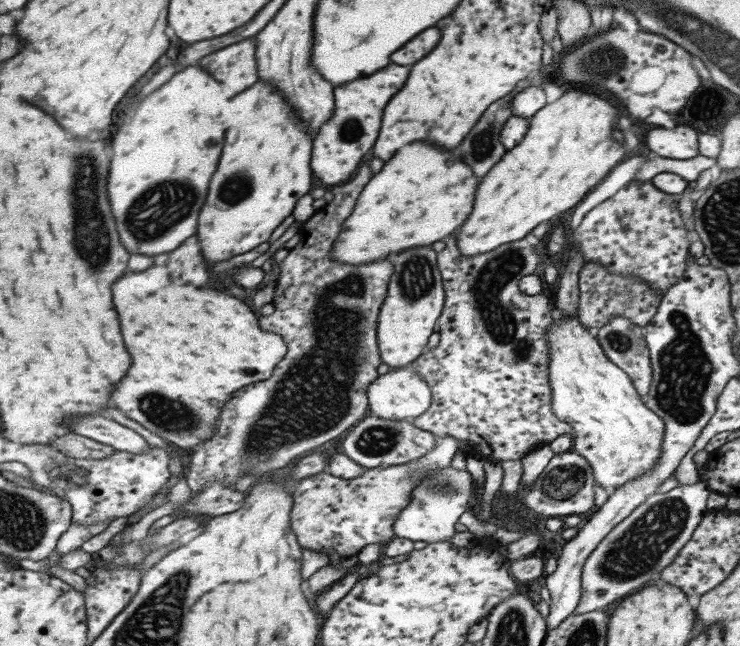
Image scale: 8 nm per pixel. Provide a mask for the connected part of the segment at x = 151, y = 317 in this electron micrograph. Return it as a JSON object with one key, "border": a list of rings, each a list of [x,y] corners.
{"border":[[[153,268],[137,274],[125,272],[125,276],[113,286],[113,306],[133,364],[127,378],[123,378],[123,382],[119,382],[109,394],[110,404],[123,411],[128,419],[177,448],[195,450],[211,440],[216,432],[215,426],[218,426],[219,412],[231,394],[241,386],[267,380],[287,352],[283,338],[273,331],[263,331],[257,313],[245,303],[217,290],[197,288],[193,284],[175,286],[167,280],[167,274],[153,274]]]}

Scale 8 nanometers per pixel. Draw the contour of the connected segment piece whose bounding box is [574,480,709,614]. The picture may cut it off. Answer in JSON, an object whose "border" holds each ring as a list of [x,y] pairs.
{"border":[[[703,481],[697,484],[677,485],[665,493],[653,493],[646,497],[637,508],[619,522],[599,541],[599,544],[589,553],[580,572],[580,597],[575,614],[585,614],[591,611],[599,611],[606,604],[614,600],[621,600],[627,595],[633,594],[643,586],[647,580],[651,580],[655,572],[661,572],[665,566],[673,561],[679,549],[689,540],[695,526],[707,512],[705,508],[707,494],[709,493]]]}

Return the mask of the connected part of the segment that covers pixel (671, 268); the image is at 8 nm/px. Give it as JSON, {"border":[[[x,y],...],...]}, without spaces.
{"border":[[[650,180],[643,183],[630,181],[603,201],[591,208],[573,229],[571,249],[579,249],[584,263],[597,262],[607,267],[612,274],[637,276],[663,294],[667,287],[675,285],[681,277],[683,269],[687,267],[685,259],[691,258],[687,248],[690,244],[689,230],[677,211],[677,202],[673,202],[671,194],[659,192]]]}

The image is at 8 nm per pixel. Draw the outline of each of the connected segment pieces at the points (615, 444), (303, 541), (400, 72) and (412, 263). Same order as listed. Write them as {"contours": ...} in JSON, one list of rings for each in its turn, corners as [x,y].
{"contours":[[[[554,312],[553,323],[545,329],[543,336],[549,348],[547,378],[551,388],[551,412],[560,422],[571,426],[575,434],[571,450],[589,463],[594,483],[606,489],[606,493],[610,495],[623,483],[635,479],[655,465],[661,451],[664,424],[658,415],[644,405],[644,399],[633,388],[629,376],[603,354],[594,331],[581,325],[576,315],[563,317]]],[[[443,436],[435,438],[435,445],[423,456],[400,465],[370,468],[363,471],[359,476],[351,479],[337,478],[327,474],[324,470],[317,474],[302,478],[297,487],[291,492],[292,505],[289,511],[289,524],[301,548],[329,554],[334,550],[339,557],[349,557],[366,544],[385,544],[393,536],[393,522],[397,514],[409,504],[411,490],[419,480],[423,480],[429,472],[441,470],[450,466],[453,454],[460,448],[460,443],[453,436]]],[[[389,64],[383,70],[355,80],[347,82],[347,86],[339,86],[333,90],[335,96],[335,110],[333,116],[329,118],[327,124],[319,128],[319,134],[313,138],[313,148],[311,148],[311,172],[325,184],[343,184],[351,176],[351,172],[359,166],[361,158],[371,150],[377,132],[379,132],[379,120],[383,114],[385,104],[389,98],[401,90],[405,78],[407,78],[409,68],[407,66],[395,66]]],[[[415,248],[391,256],[393,270],[376,322],[376,345],[380,362],[390,369],[409,366],[425,349],[427,338],[436,330],[436,320],[443,310],[444,290],[431,248]]]]}

